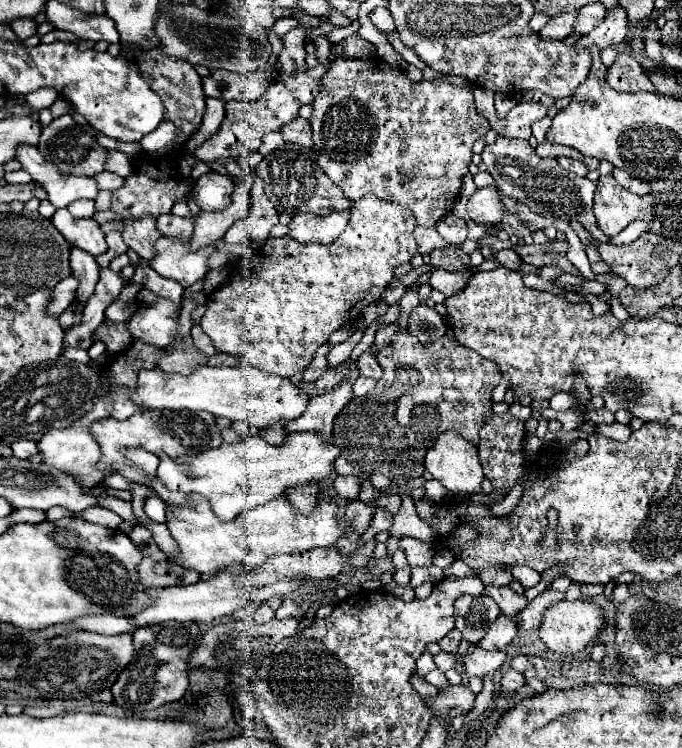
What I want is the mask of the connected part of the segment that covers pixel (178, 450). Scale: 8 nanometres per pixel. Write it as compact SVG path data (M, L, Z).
M142 410L122 422L116 418L102 418L102 420L96 420L96 424L92 424L90 432L102 450L102 458L100 458L98 466L102 470L112 470L114 474L122 474L130 482L138 482L138 472L132 466L122 466L122 462L130 465L129 460L120 454L122 446L126 446L126 448L142 446L150 452L162 450L168 456L178 458L184 454L196 454L196 452L204 452L208 448L218 448L220 440L222 440L220 428L214 424L212 414L188 412L188 410Z

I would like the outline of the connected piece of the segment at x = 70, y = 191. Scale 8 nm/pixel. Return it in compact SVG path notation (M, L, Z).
M18 144L16 156L22 170L26 170L38 184L42 184L48 192L48 200L56 208L66 208L70 202L80 198L94 200L98 194L94 178L88 176L62 176L56 166L42 158L38 148L30 144Z

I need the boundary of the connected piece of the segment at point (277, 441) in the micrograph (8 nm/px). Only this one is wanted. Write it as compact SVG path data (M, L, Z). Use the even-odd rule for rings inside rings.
M270 424L268 428L260 430L260 436L272 444L272 446L282 446L284 440L286 440L286 434L284 434L284 428L280 424Z

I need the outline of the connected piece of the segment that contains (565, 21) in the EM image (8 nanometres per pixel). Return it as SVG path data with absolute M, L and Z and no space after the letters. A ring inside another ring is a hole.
M568 12L568 14L560 14L552 20L548 20L548 24L540 30L540 38L542 40L564 40L570 36L572 32L572 24L576 20L578 12Z

